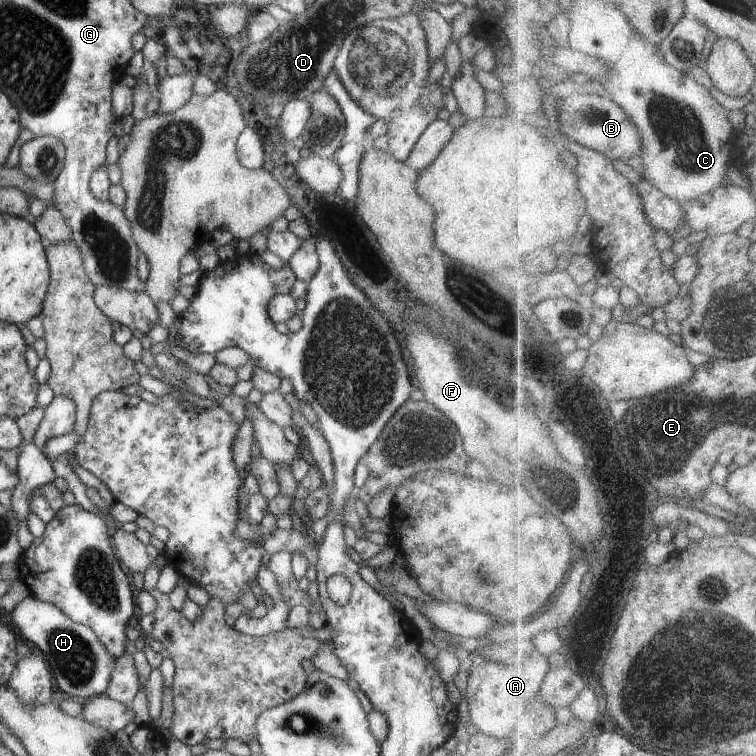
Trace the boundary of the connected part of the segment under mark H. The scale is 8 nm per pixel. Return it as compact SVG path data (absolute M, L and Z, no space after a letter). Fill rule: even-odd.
M32 595L22 600L11 612L11 628L21 641L30 641L42 651L52 672L58 693L72 700L85 701L95 695L104 695L110 684L114 656L98 642L89 626L72 622L62 610L40 602Z

